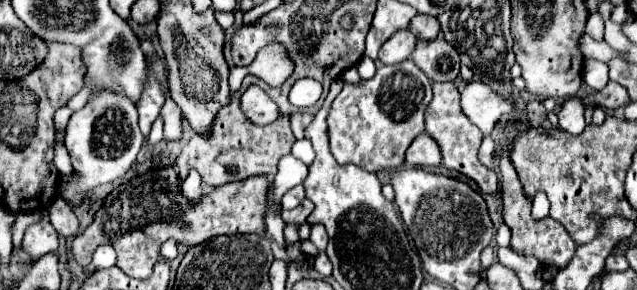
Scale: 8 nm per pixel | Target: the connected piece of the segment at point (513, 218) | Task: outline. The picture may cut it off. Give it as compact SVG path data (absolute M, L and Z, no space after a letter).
M510 120L506 122L504 126L504 138L506 138L506 148L504 152L500 154L500 198L502 198L502 218L504 218L504 224L512 230L512 242L510 242L510 248L524 254L524 256L534 256L540 260L542 266L554 266L558 270L566 268L568 262L572 260L572 256L576 254L576 244L572 242L572 238L568 238L566 230L556 222L552 220L550 216L542 218L542 220L536 220L532 218L530 214L530 200L526 198L526 192L522 188L522 182L518 178L518 172L514 170L514 164L510 162L510 152L512 152L512 146L514 146L514 140L518 138L518 122L516 120Z

